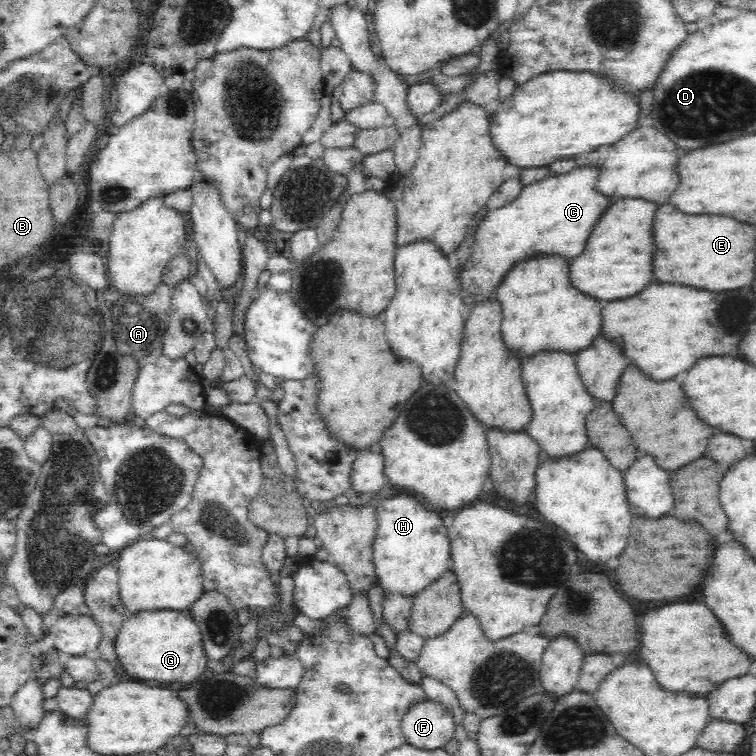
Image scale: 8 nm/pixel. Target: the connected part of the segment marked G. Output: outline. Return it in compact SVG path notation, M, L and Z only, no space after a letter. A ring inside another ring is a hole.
M182 611L127 615L114 646L117 661L129 676L138 678L140 682L154 682L160 688L166 684L192 686L208 674L200 629L192 622L191 615L182 614Z

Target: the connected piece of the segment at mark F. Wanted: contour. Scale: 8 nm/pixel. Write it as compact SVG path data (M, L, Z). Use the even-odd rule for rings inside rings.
M433 702L411 706L399 720L399 731L405 744L416 750L438 750L449 741L453 724L449 714Z

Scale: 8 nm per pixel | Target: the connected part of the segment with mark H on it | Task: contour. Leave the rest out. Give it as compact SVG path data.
M399 493L374 508L377 530L371 555L377 587L383 598L414 598L449 570L448 532L436 512L426 510L415 498Z

